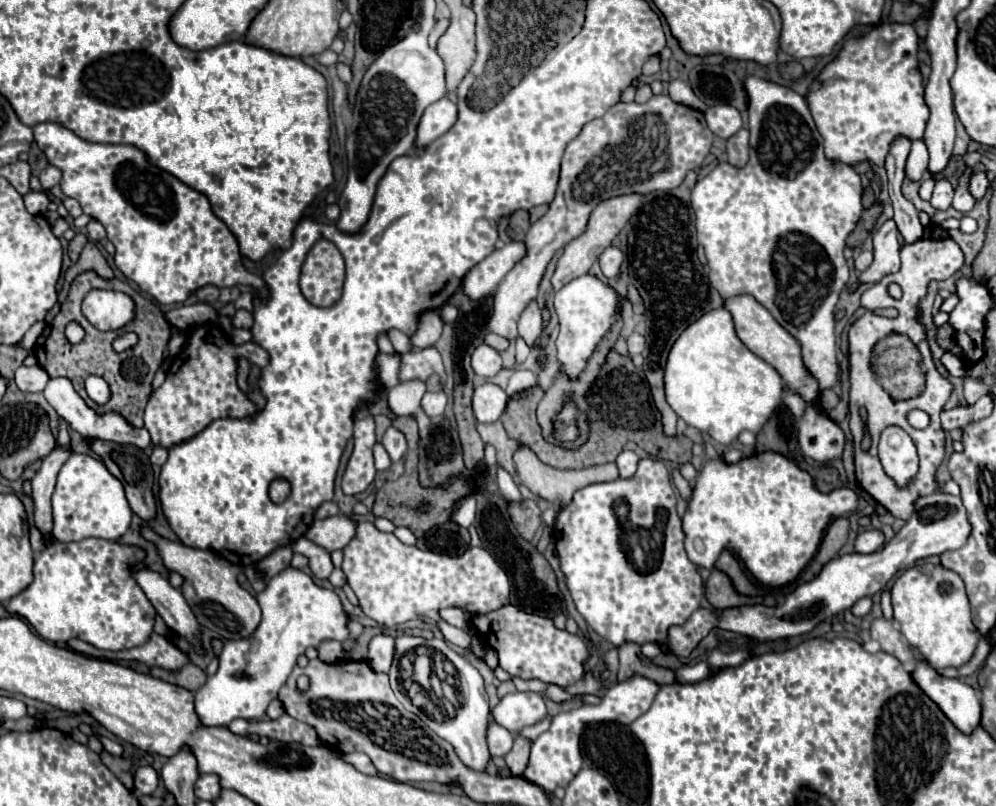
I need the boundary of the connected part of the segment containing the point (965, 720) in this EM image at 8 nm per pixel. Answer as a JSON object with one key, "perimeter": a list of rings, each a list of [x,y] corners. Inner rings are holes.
{"perimeter":[[[920,663],[912,677],[962,733],[970,735],[980,725],[980,699],[970,685],[942,677],[926,663]]]}

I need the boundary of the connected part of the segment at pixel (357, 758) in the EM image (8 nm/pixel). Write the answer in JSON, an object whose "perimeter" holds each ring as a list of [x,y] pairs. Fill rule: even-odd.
{"perimeter":[[[346,753],[344,759],[346,759],[348,763],[352,763],[358,771],[366,773],[366,775],[374,775],[374,773],[376,773],[376,769],[374,769],[374,765],[372,765],[372,761],[368,759],[366,753]]]}

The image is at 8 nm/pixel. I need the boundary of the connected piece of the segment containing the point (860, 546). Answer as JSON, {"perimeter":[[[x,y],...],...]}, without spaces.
{"perimeter":[[[868,529],[856,537],[854,551],[856,553],[874,553],[884,545],[884,533],[878,529]]]}

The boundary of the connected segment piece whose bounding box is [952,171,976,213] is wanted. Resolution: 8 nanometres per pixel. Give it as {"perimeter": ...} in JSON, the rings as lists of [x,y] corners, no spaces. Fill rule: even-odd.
{"perimeter":[[[970,171],[962,173],[960,183],[956,187],[956,193],[954,193],[954,203],[952,203],[952,207],[958,209],[958,211],[962,211],[962,213],[970,213],[972,207],[976,205],[974,197],[968,193],[968,179],[970,179]]]}

